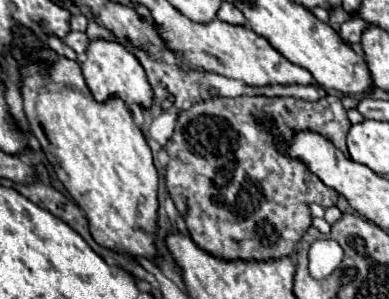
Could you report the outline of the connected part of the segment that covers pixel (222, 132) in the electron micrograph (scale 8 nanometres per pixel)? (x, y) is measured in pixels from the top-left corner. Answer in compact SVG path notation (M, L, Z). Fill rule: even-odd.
M325 95L317 101L305 101L305 99L297 99L297 97L217 97L217 99L211 99L211 101L199 101L195 103L193 107L185 109L179 113L179 119L177 119L177 125L175 125L175 131L173 131L173 137L169 139L169 143L165 145L165 151L169 153L169 165L167 165L167 175L165 175L165 181L167 181L167 189L169 189L169 195L171 199L175 201L175 207L179 209L179 213L183 215L185 223L187 223L187 229L189 229L189 235L191 239L195 241L197 247L201 247L203 251L207 251L209 255L213 257L219 257L219 259L225 259L225 261L237 261L237 259L243 259L243 261L271 261L271 259L281 259L281 257L291 257L295 253L295 245L297 241L303 237L303 233L311 227L311 211L309 211L309 205L313 201L329 201L329 207L337 203L337 197L339 193L331 187L327 187L319 177L315 177L301 161L297 159L291 159L291 157L285 157L281 155L275 145L273 145L273 137L283 137L283 139L291 139L291 133L293 131L301 131L301 129L311 129L311 131L319 131L321 135L325 135L327 139L331 139L331 143L341 149L345 155L347 155L347 147L345 147L345 135L349 131L351 123L347 119L347 111L345 107L341 105L341 99L337 95ZM257 117L263 119L271 119L275 125L275 131L273 133L267 133L263 127L259 129L259 125L255 123Z

